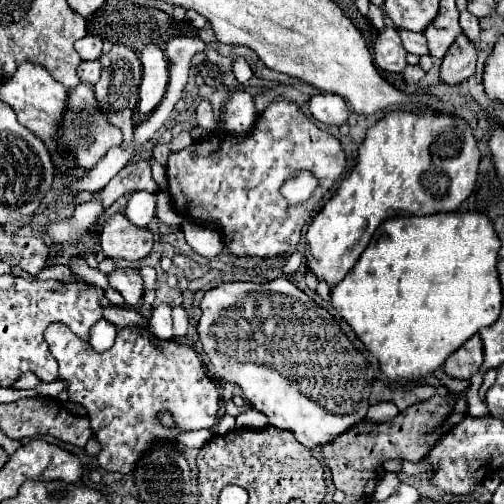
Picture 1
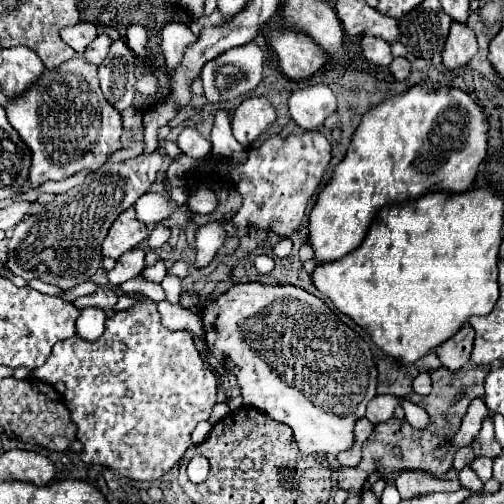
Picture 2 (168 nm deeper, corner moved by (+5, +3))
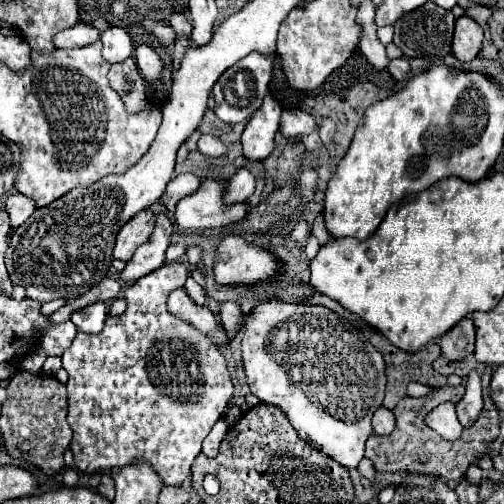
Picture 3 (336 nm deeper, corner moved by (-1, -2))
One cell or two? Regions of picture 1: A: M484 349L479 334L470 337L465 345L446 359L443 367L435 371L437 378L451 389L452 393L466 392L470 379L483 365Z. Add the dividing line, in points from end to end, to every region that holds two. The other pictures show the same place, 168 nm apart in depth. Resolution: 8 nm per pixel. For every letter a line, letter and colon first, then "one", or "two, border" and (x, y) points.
A: two, border (442, 368), (448, 376), (468, 380)

